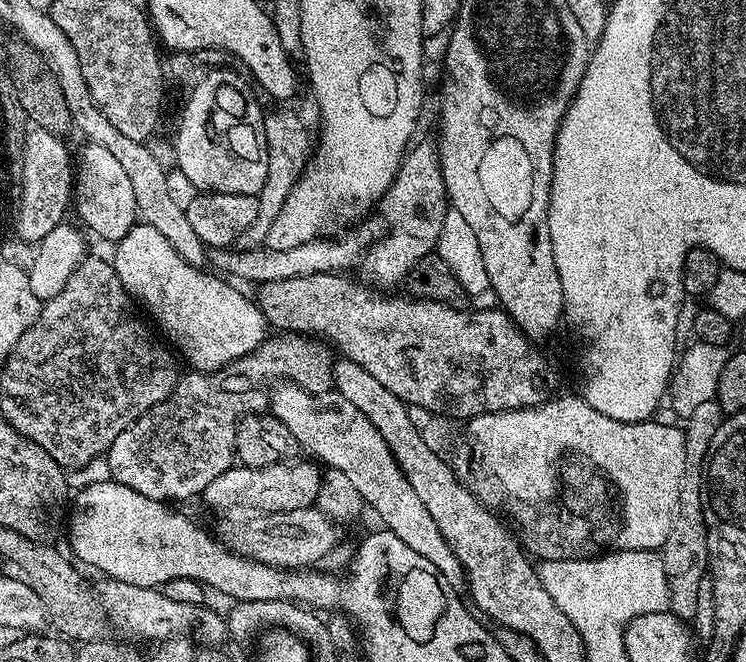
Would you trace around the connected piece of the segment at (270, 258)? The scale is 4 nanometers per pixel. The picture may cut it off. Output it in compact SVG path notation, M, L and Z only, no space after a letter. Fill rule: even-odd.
M344 236L341 240L332 241L332 238L321 238L311 240L302 246L294 246L288 252L276 250L272 247L261 246L259 248L249 248L243 254L244 256L235 256L228 250L216 250L211 253L210 260L221 268L221 273L229 277L240 280L256 280L257 285L275 280L285 280L286 278L302 278L315 272L334 272L343 273L344 268L355 269L362 259L362 253L365 251L366 243L360 236ZM224 271L224 272L223 272ZM232 275L232 276L231 276ZM240 279L240 280L239 280Z

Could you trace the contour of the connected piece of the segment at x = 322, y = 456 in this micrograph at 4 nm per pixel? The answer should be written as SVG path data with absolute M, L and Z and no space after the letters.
M276 382L270 388L270 412L284 423L290 434L294 434L305 453L308 451L310 455L317 456L312 458L321 465L342 470L342 474L350 478L354 490L362 494L365 505L380 515L384 523L381 525L387 531L402 538L410 550L418 550L422 558L434 562L450 587L457 590L465 587L462 562L458 562L454 550L450 550L442 538L442 530L438 530L438 522L430 518L430 510L426 510L422 498L414 494L414 486L410 486L382 434L374 430L370 418L366 418L354 402L346 402L346 398L339 394L313 394L299 384Z

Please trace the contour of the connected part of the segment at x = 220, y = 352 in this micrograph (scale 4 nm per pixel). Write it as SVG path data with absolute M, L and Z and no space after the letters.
M138 222L122 239L115 241L114 248L116 248L116 257L111 257L110 263L115 268L122 286L129 296L135 298L139 303L141 300L148 307L149 314L160 323L159 331L165 332L163 335L170 341L171 347L181 357L184 355L192 363L191 367L195 371L219 372L221 368L227 368L236 360L252 355L264 343L270 325L264 319L260 305L256 303L255 299L248 297L247 300L235 288L235 286L237 287L235 283L229 282L219 275L211 276L203 267L188 264L154 226Z

